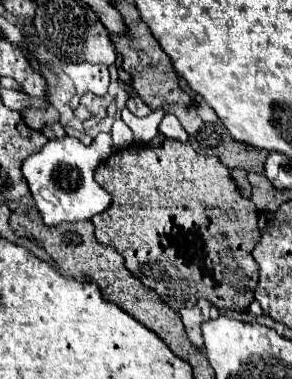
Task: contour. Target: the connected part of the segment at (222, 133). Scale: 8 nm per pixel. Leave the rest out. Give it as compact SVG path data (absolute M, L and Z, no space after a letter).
M221 123L203 125L195 135L189 137L191 147L203 155L217 155L221 163L229 169L245 169L263 173L263 163L267 159L267 151L255 149L251 145L243 145L235 141L229 131Z

